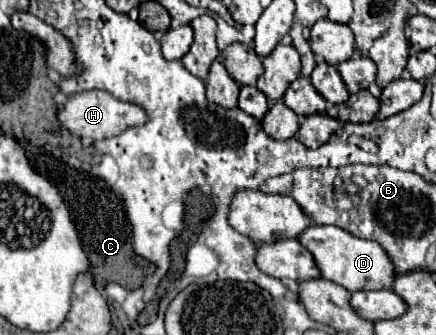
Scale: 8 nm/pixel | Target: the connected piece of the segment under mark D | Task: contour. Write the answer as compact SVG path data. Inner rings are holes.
M313 225L305 229L299 237L303 247L307 247L319 269L321 275L329 281L335 281L337 285L343 285L347 291L361 291L361 289L391 289L393 281L397 277L395 265L391 265L391 259L387 253L383 253L383 247L377 241L359 239L345 229L331 227L331 225Z

